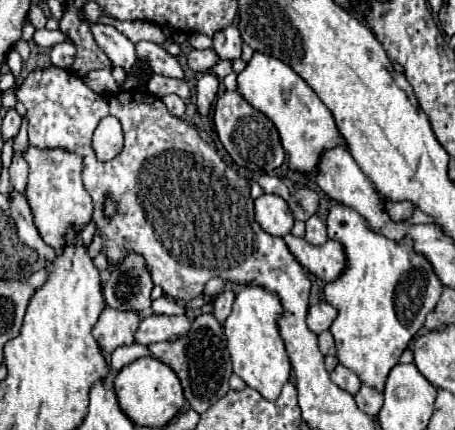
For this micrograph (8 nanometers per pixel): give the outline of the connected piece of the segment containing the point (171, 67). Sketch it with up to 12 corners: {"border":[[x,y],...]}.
{"border":[[137,42],[153,74],[183,78],[179,62],[155,42]]}

